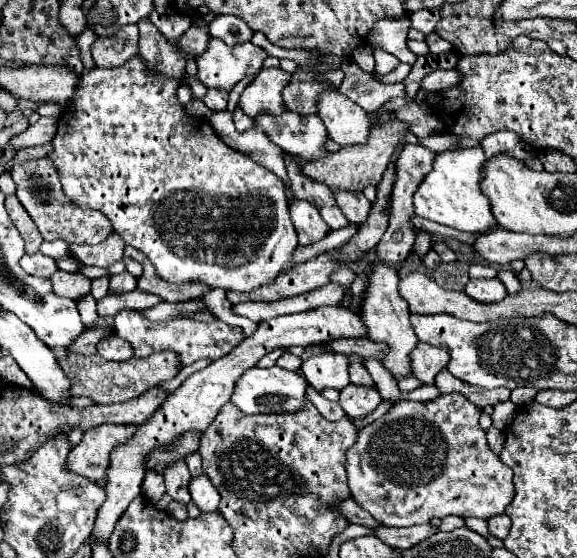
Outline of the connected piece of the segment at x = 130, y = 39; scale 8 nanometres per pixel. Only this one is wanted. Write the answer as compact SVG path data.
M120 27L110 37L98 37L92 45L92 59L98 67L118 67L138 53L138 27Z

